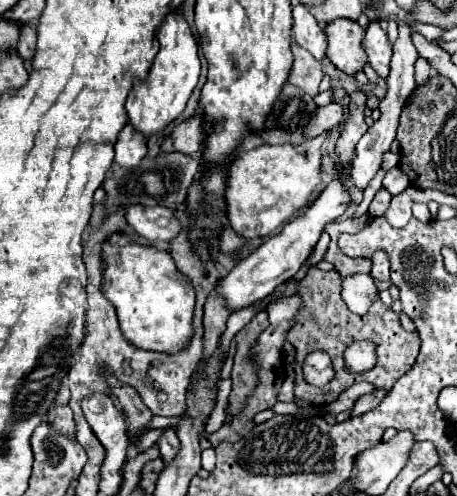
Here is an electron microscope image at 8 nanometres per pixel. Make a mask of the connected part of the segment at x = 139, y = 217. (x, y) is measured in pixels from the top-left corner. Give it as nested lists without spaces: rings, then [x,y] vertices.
[[[130,206],[126,210],[128,224],[146,240],[172,242],[180,232],[182,224],[170,208],[164,206]]]

